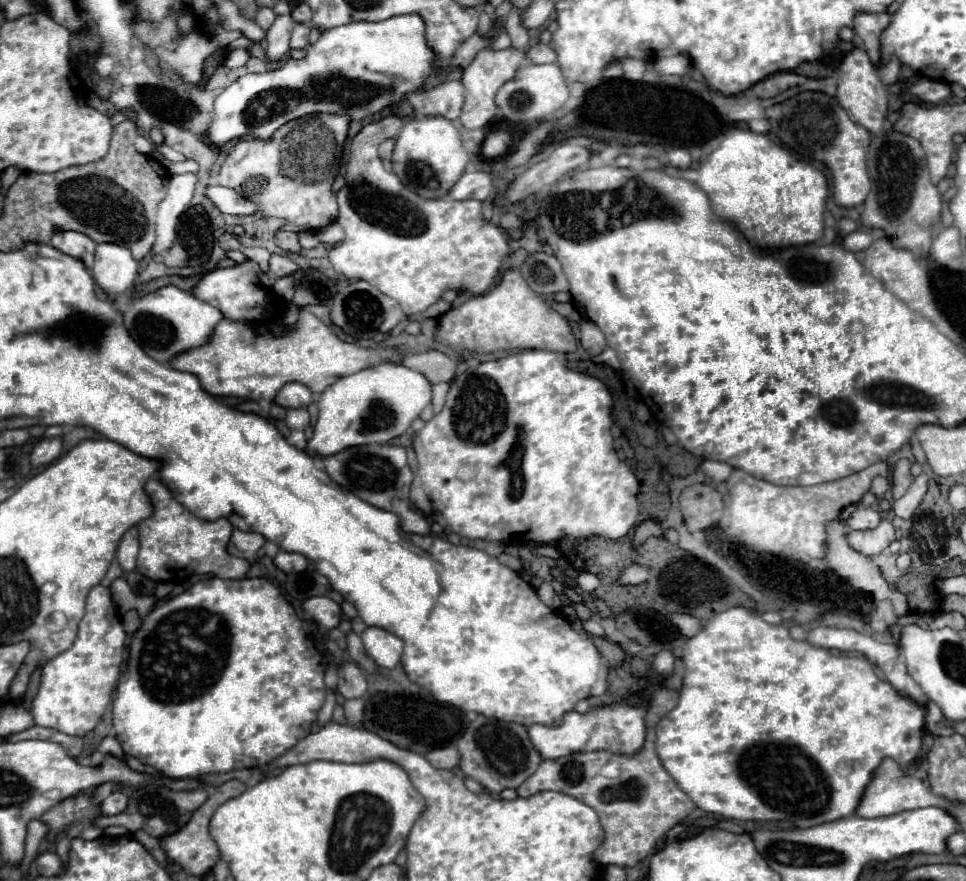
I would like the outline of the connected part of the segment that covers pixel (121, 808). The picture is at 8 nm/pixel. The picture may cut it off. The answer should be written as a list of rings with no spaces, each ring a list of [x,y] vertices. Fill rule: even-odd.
[[[115,790],[115,792],[111,792],[103,802],[101,802],[101,812],[105,814],[105,816],[115,816],[115,814],[119,814],[119,812],[125,812],[127,810],[128,797],[123,794],[123,792],[119,792],[119,790]]]

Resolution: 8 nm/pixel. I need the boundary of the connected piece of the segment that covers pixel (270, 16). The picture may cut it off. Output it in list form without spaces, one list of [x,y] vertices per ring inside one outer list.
[[[259,8],[257,14],[255,14],[255,18],[253,18],[253,22],[259,24],[263,30],[269,30],[275,18],[277,18],[277,14],[271,8]]]

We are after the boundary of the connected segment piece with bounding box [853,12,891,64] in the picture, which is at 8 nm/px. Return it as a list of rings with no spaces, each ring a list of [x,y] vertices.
[[[859,12],[855,16],[855,34],[861,38],[869,58],[873,64],[879,64],[879,36],[883,28],[891,22],[891,14],[869,14],[869,12]]]

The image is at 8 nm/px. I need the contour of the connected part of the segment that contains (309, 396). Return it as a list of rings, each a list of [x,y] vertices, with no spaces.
[[[291,382],[281,388],[275,402],[283,408],[307,408],[313,402],[313,392],[305,384]]]

